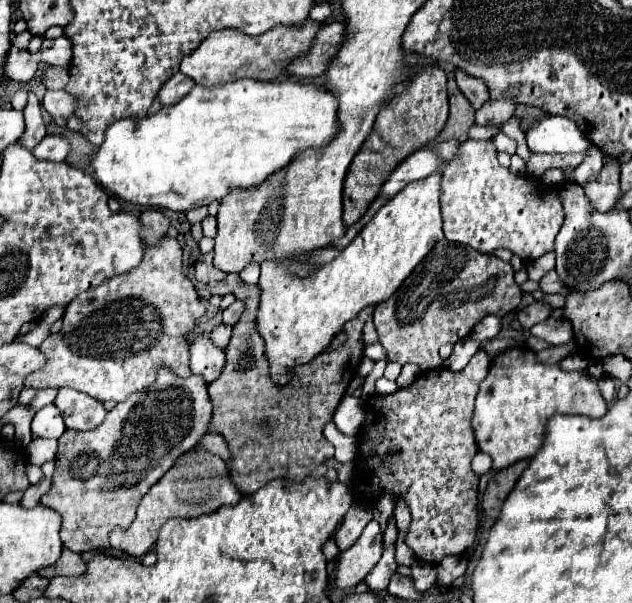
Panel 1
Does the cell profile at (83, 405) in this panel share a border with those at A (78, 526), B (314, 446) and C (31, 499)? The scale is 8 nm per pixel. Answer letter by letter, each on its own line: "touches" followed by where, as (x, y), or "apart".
A: touches (88, 429)
B: apart
C: apart

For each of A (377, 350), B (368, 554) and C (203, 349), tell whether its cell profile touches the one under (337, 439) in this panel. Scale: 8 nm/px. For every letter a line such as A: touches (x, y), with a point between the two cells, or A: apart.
A: apart
B: apart
C: apart

